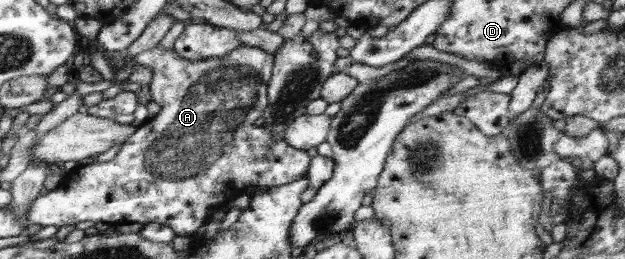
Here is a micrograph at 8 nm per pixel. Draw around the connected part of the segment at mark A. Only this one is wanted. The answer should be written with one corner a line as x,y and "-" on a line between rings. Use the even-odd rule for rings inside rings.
244,45
221,56
216,61
212,61
208,58
190,62
186,58
180,58
180,55
176,54
173,48
163,49
161,46
156,46
150,50
141,52
137,58
134,58
134,64
144,64
152,68
154,73
152,82
148,84
148,86
152,95
152,100
161,106
161,110
154,118
138,126
137,132
121,146
121,149
117,152
114,159
102,163
91,163
78,166
69,173
67,179
61,182
58,187
49,191
47,194
38,195
29,204
29,209
25,212
25,214
27,214
25,216
25,218
27,218
25,220
25,226
40,224
42,227
52,225
61,227
68,226
68,224
77,224
78,222
103,222
111,225
133,222
138,222
138,224
143,225
156,223
169,226
178,236
188,237
195,235
200,226
209,219
208,210
221,208
224,204
228,203
230,198
234,199
234,196
244,194
244,190
248,187
267,186
271,188
275,186
284,186
300,180
301,178
306,178
307,170
310,168
311,164
311,158
306,152
307,150
298,150
284,140
273,140
269,130
265,130
263,125
254,125
254,121
262,116
263,110
270,104
270,100
267,98
267,88
271,79
273,62
273,54
270,54
268,51

